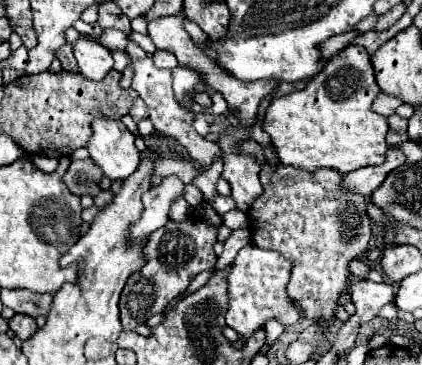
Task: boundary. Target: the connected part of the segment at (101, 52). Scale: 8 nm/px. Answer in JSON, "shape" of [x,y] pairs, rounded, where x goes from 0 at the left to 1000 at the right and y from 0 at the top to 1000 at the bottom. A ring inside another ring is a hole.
{"shape":[[[185,107],[175,118],[171,140],[175,140],[180,173],[185,173],[185,195],[218,222],[237,222],[270,178],[261,140],[227,112]]]}

